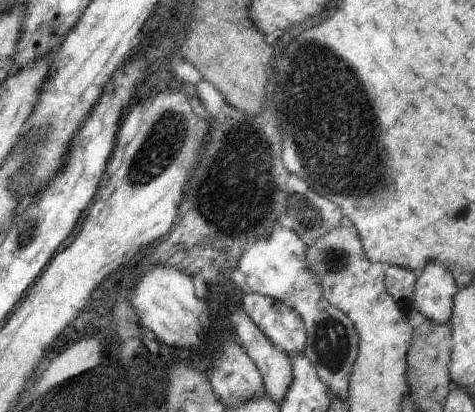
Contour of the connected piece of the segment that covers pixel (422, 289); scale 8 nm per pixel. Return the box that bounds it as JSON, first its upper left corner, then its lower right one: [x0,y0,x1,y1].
[410,260,457,324]

